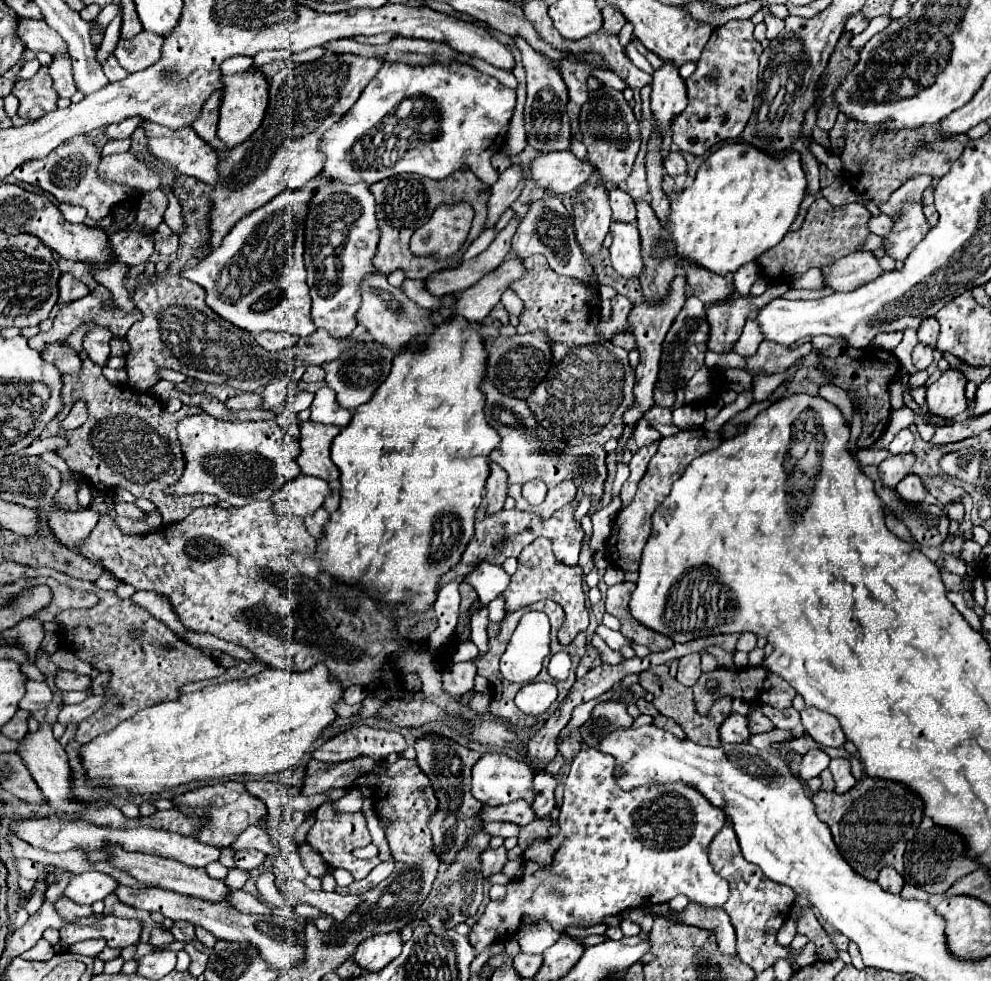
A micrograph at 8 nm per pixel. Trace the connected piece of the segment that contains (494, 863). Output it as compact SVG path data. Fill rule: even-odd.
M499 847L499 849L493 849L493 851L491 849L483 851L483 855L481 855L481 873L483 873L483 877L489 879L491 875L501 873L505 863L507 863L505 847Z

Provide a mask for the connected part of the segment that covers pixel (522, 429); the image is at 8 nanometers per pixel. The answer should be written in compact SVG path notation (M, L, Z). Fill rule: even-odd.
M487 381L481 383L481 391L485 395L483 409L487 423L501 437L499 447L489 457L507 471L509 483L527 483L535 477L541 477L545 485L553 489L561 481L573 479L575 485L581 487L591 497L603 495L603 483L607 477L607 467L605 467L607 453L599 443L583 443L579 447L569 447L567 443L561 443L555 437L551 437L543 427L535 423L535 417L525 401L495 391L495 387L491 387Z

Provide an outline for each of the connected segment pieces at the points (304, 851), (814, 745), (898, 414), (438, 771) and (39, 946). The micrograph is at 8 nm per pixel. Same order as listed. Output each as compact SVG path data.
M306 842L297 848L297 852L308 874L321 879L327 870L327 865L321 855Z
M803 735L803 737L799 737L799 739L793 739L793 741L789 741L789 743L773 743L771 745L775 751L779 751L783 757L785 757L785 753L787 751L793 751L793 753L799 753L799 755L805 755L809 749L823 749L817 741L813 741L809 735Z
M903 405L901 409L893 409L893 411L891 411L889 427L887 427L885 435L877 441L877 447L887 447L887 445L893 441L893 435L895 435L899 429L909 427L913 421L915 421L915 413L913 413L909 407Z
M427 735L415 743L417 763L421 771L429 777L431 787L439 799L439 807L435 815L431 815L431 835L435 843L435 855L439 855L441 863L449 865L455 861L455 855L463 849L469 835L473 835L479 827L477 813L481 811L481 803L471 795L471 767L477 763L479 755L451 739L443 739L439 735Z
M41 939L41 941L35 943L35 947L31 947L29 951L25 951L21 957L27 959L27 961L47 961L47 959L51 959L53 955L55 955L53 945L49 945L45 939Z

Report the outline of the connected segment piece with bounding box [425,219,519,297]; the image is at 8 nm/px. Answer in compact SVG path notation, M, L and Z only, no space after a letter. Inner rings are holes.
M511 219L509 225L493 239L493 243L481 255L459 263L455 269L439 271L439 273L427 277L425 289L431 295L443 297L443 295L451 295L451 293L471 287L475 281L479 281L483 275L491 273L505 259L507 251L511 249L511 237L517 231L517 227L519 227L519 221Z

